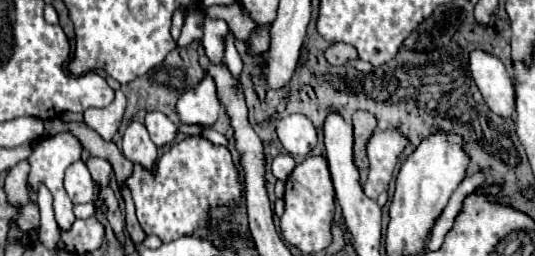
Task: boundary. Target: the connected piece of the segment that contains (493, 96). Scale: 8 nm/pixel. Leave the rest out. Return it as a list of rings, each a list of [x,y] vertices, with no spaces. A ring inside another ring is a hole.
[[[475,49],[469,55],[469,71],[489,109],[501,117],[511,117],[515,107],[515,89],[503,61],[493,53]]]

